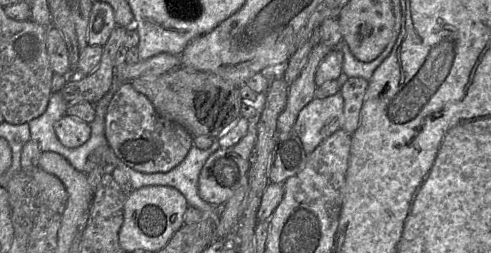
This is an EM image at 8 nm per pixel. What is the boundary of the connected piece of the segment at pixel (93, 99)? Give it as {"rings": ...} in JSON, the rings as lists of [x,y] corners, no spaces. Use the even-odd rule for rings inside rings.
{"rings":[[[116,27],[106,44],[98,67],[85,77],[70,78],[59,91],[67,107],[80,102],[96,105],[110,90],[115,76],[114,58],[123,47],[127,28]]]}

